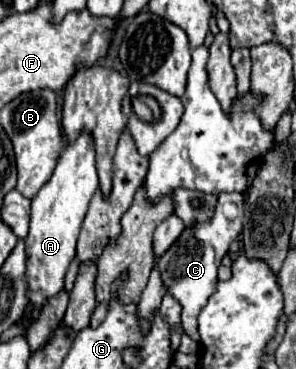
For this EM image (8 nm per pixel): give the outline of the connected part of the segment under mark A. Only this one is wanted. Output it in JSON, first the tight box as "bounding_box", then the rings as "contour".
{"bounding_box":[18,134,98,336],"contour":[[[80,134],[80,138],[72,146],[66,146],[62,150],[52,178],[42,186],[42,190],[32,200],[30,230],[28,230],[28,238],[26,238],[26,256],[28,256],[26,258],[26,280],[28,280],[28,294],[26,296],[28,296],[30,312],[24,314],[22,320],[18,320],[18,326],[24,328],[24,336],[26,336],[26,330],[40,318],[48,300],[52,296],[56,296],[60,290],[64,290],[64,278],[66,278],[68,266],[76,254],[76,242],[78,242],[80,226],[82,226],[82,220],[88,212],[88,204],[90,204],[96,190],[98,190],[98,176],[96,176],[96,162],[94,162],[94,144],[92,144],[90,134]]]}

